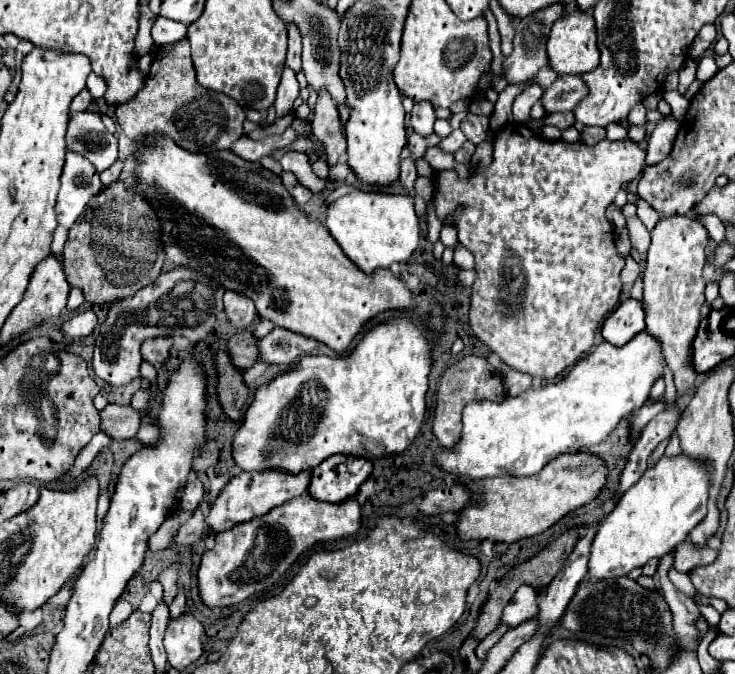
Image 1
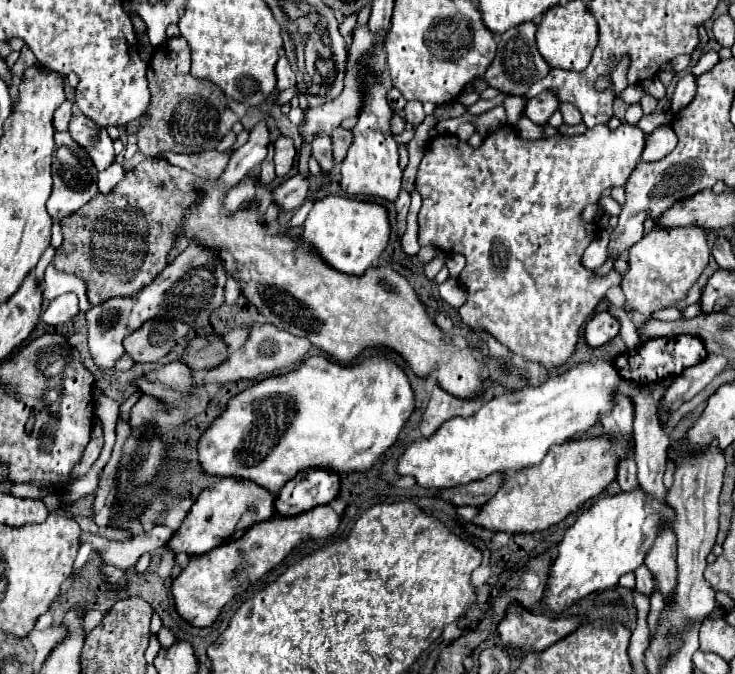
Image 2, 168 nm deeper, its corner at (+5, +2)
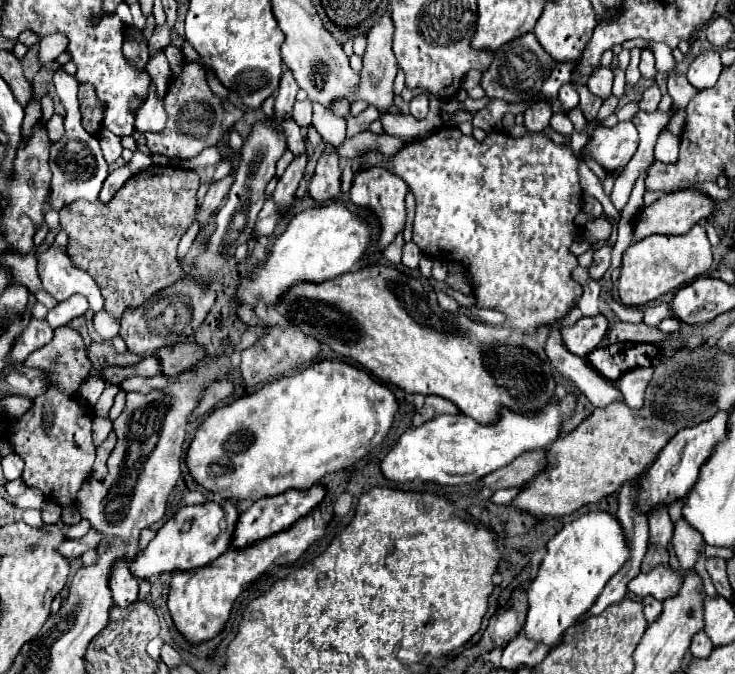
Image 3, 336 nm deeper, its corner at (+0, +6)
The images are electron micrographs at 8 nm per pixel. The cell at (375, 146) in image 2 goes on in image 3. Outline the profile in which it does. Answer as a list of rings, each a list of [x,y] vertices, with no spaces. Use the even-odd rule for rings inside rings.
[[[365,167],[365,169],[359,169],[355,173],[355,179],[353,179],[353,185],[351,185],[351,201],[355,205],[361,205],[361,207],[371,207],[377,215],[379,215],[379,221],[381,221],[381,239],[379,239],[379,247],[383,249],[385,245],[389,245],[393,241],[393,237],[403,229],[405,225],[405,195],[407,195],[409,187],[405,185],[403,179],[399,179],[397,175],[393,175],[389,169],[385,167]]]

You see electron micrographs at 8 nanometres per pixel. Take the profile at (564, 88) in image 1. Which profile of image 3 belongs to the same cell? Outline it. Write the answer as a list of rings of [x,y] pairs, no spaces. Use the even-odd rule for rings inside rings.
[[[537,101],[533,107],[529,107],[525,111],[525,127],[529,131],[541,131],[549,125],[553,117],[553,109],[547,101]]]

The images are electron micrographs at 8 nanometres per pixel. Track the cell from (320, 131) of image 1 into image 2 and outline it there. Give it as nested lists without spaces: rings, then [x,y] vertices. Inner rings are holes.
[[[320,135],[312,141],[312,157],[318,161],[320,171],[324,175],[330,175],[334,169],[332,163],[332,145],[330,145],[330,137],[328,135]]]

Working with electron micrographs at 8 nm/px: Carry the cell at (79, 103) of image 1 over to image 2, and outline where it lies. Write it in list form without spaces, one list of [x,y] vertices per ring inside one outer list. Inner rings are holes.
[[[64,101],[56,113],[54,113],[54,129],[56,131],[66,131],[68,129],[68,123],[70,123],[70,117],[72,117],[72,103],[70,101]]]

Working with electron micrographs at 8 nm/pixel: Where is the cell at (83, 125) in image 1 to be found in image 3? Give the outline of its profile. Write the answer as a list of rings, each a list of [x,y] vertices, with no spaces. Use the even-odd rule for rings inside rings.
[[[109,129],[101,131],[99,143],[101,143],[101,149],[103,149],[103,155],[105,155],[107,163],[115,163],[121,157],[121,151],[123,151],[121,139],[117,135],[113,135]]]

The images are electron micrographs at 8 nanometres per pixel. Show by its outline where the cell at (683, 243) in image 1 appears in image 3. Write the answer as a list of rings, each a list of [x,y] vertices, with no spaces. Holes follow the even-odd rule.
[[[693,227],[685,235],[649,235],[623,253],[621,277],[619,277],[619,297],[623,305],[637,307],[661,297],[667,291],[679,289],[687,281],[697,279],[711,267],[711,243],[707,239],[705,227]]]

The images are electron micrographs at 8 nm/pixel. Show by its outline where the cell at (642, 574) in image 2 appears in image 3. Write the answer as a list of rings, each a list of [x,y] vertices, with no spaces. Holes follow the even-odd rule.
[[[643,597],[643,605],[645,605],[645,617],[647,617],[647,621],[653,623],[659,617],[661,609],[663,609],[661,601],[657,601],[655,597]]]

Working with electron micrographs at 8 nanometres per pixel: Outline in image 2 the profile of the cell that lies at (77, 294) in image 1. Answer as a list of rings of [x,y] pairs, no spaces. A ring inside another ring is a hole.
[[[66,293],[66,295],[56,297],[56,301],[48,303],[48,307],[40,315],[40,323],[56,327],[56,325],[70,321],[76,315],[78,315],[78,299],[76,299],[76,295]]]

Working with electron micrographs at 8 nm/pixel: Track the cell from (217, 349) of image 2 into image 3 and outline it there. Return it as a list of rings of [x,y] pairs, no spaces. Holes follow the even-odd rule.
[[[177,343],[173,347],[163,347],[159,359],[163,365],[163,375],[177,375],[207,357],[207,351],[199,343]]]

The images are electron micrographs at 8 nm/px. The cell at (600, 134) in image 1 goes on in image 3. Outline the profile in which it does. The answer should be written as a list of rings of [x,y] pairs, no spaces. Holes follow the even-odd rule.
[[[555,113],[553,121],[551,121],[551,127],[553,127],[555,131],[559,131],[561,135],[565,135],[565,137],[571,137],[571,133],[575,131],[575,127],[573,127],[573,123],[569,121],[567,113]]]

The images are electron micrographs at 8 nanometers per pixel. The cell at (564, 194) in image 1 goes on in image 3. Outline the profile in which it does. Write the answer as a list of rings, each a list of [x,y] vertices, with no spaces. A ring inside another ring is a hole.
[[[625,121],[625,123],[617,123],[615,127],[595,127],[593,129],[593,135],[589,139],[589,143],[583,147],[583,151],[573,151],[571,145],[559,145],[559,143],[553,143],[549,137],[545,137],[543,133],[531,133],[531,135],[523,135],[523,137],[511,137],[509,133],[505,131],[499,131],[499,133],[487,133],[487,137],[479,143],[475,137],[467,137],[463,135],[457,127],[441,127],[437,129],[437,133],[421,139],[421,141],[413,141],[409,145],[405,145],[393,159],[387,159],[383,157],[379,151],[369,151],[363,155],[363,167],[371,167],[371,165],[383,165],[387,167],[389,171],[393,171],[395,175],[399,175],[401,179],[405,179],[405,183],[409,185],[409,189],[415,193],[415,199],[417,199],[417,211],[415,211],[415,221],[413,221],[413,241],[419,245],[419,249],[433,257],[433,259],[442,259],[450,261],[450,257],[459,257],[459,261],[465,265],[465,269],[471,273],[471,279],[473,279],[473,295],[475,295],[475,301],[477,301],[477,307],[487,307],[487,309],[495,309],[495,311],[501,311],[505,315],[505,323],[511,327],[511,329],[519,329],[523,333],[537,333],[541,327],[547,327],[547,325],[555,325],[559,319],[563,319],[575,305],[577,305],[577,299],[583,295],[583,287],[573,281],[571,273],[573,269],[577,267],[577,257],[571,253],[571,243],[575,241],[575,237],[581,235],[581,229],[579,225],[575,223],[575,217],[579,213],[579,205],[581,205],[581,195],[583,195],[583,189],[579,185],[581,177],[579,177],[579,165],[585,161],[583,155],[591,157],[593,161],[597,161],[601,167],[605,167],[609,173],[615,173],[619,169],[623,169],[629,159],[635,155],[639,147],[639,133],[637,133],[637,127],[635,123],[631,121]]]

